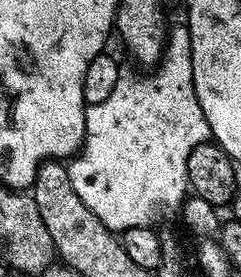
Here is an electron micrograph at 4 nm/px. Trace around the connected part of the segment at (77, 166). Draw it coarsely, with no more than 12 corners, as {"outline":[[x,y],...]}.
{"outline":[[192,37],[85,107],[67,165],[115,234],[152,226],[211,139]]}

